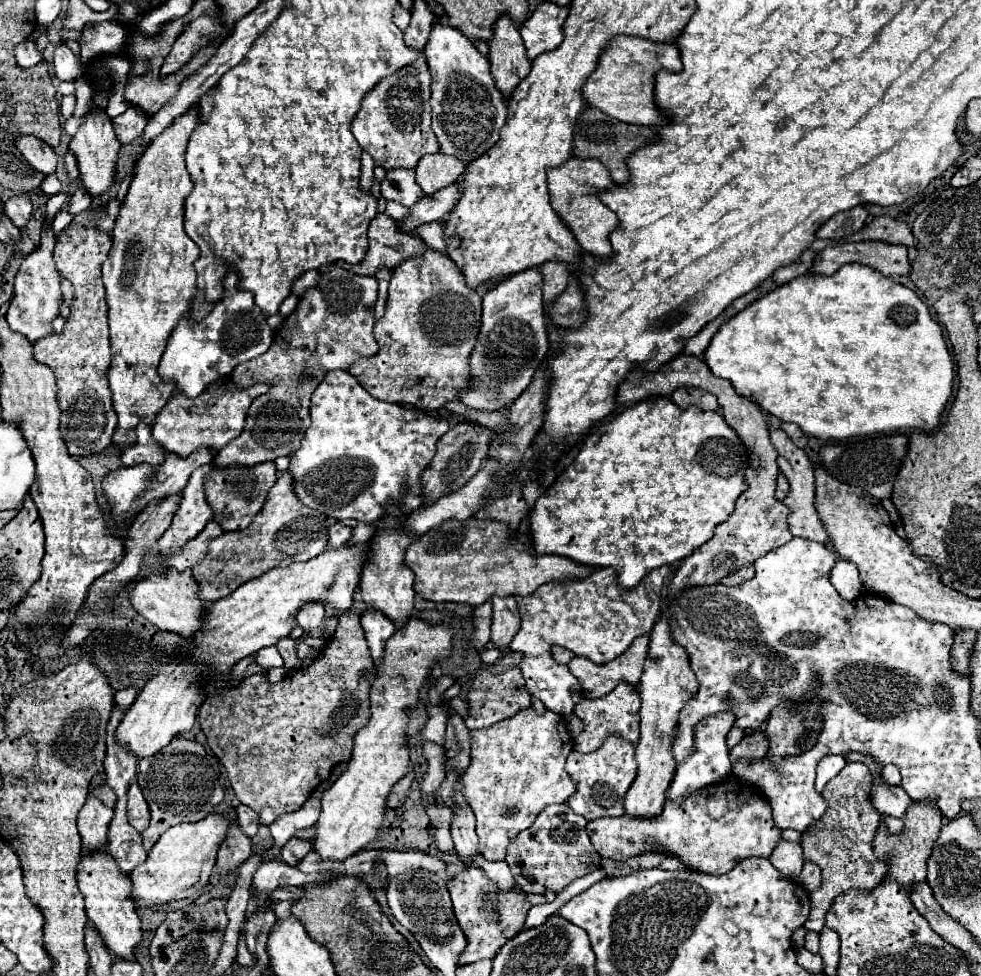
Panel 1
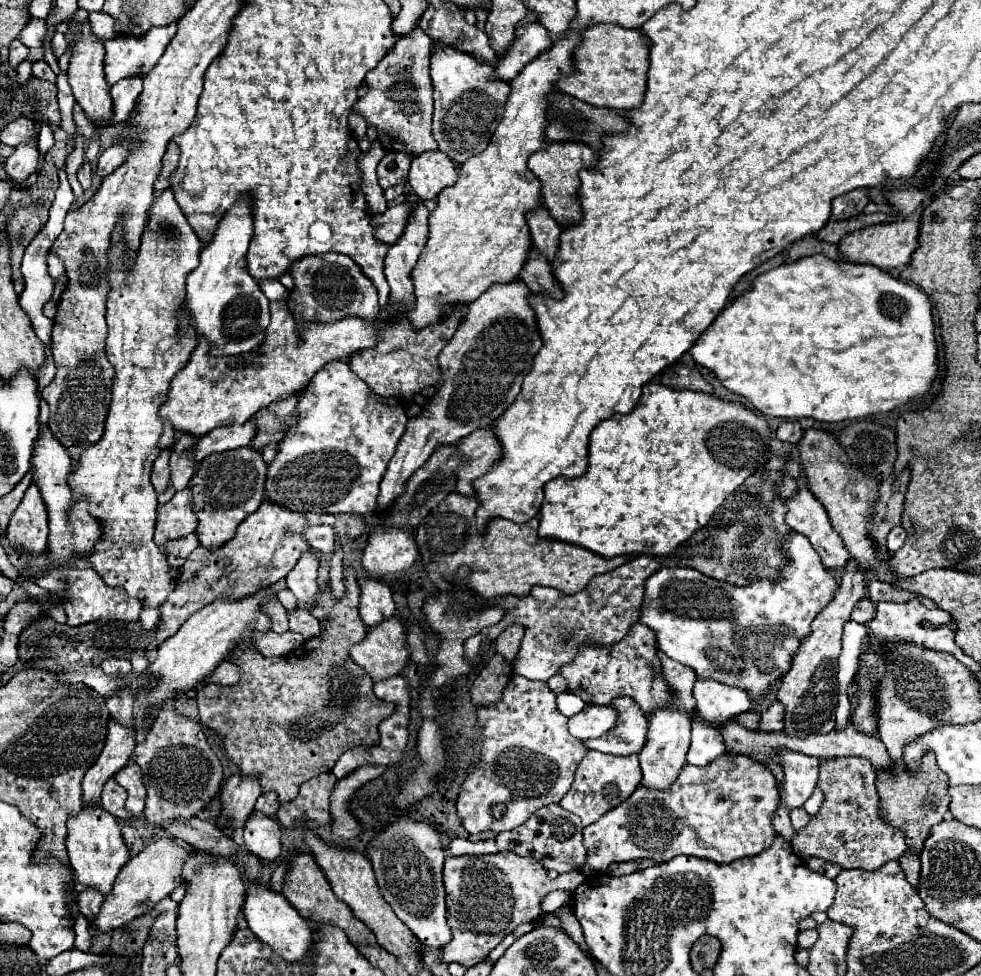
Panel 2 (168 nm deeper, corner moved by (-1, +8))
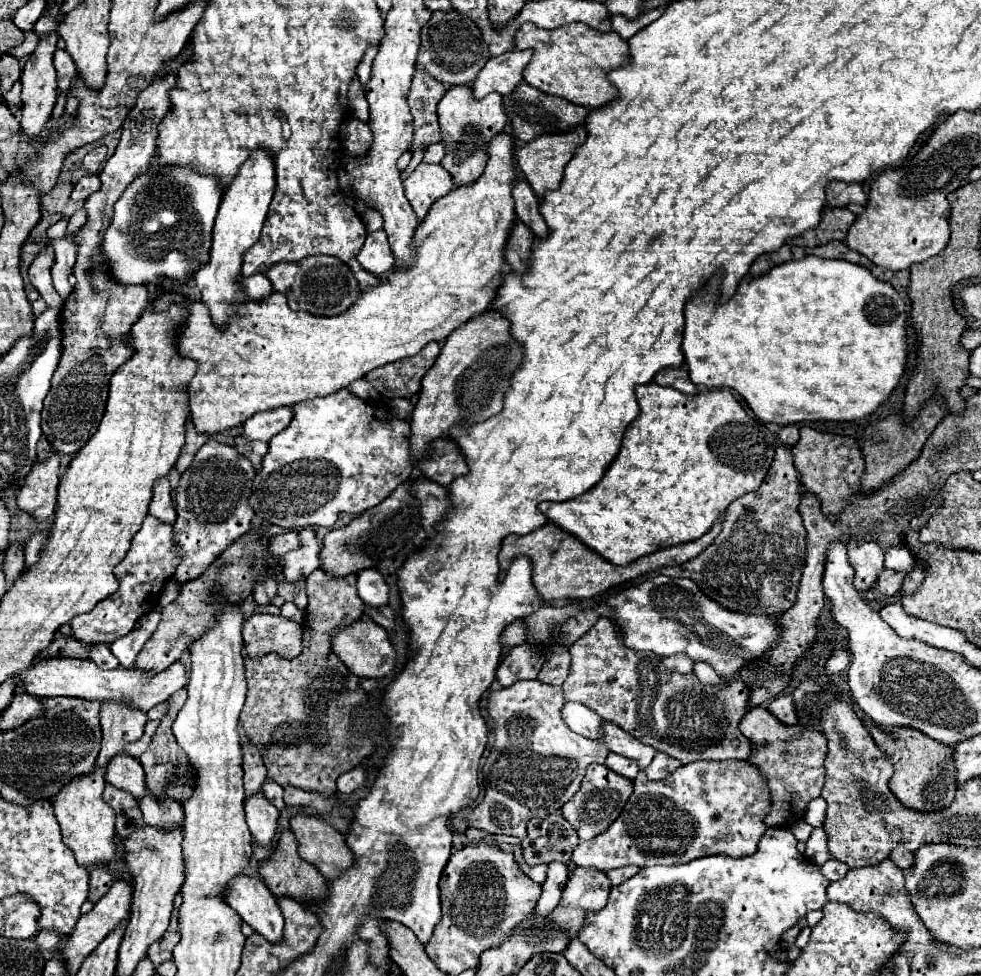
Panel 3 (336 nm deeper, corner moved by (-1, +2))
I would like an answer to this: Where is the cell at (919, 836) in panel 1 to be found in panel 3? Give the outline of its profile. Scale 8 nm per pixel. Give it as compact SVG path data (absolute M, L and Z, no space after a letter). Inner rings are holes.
M874 723L868 725L868 731L876 741L876 745L888 755L888 759L894 765L894 775L890 777L888 787L904 807L930 813L930 811L946 809L954 801L956 779L950 759L952 749L948 745L936 743L934 739L926 737L916 729L896 729L894 739L886 733L880 733L880 729Z

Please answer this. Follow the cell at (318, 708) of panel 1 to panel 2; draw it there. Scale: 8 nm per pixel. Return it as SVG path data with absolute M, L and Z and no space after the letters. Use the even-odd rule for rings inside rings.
M354 567L344 569L344 585L346 591L340 599L336 599L330 589L324 589L316 595L316 601L310 613L316 619L326 619L326 629L320 635L308 639L300 649L284 655L284 657L262 657L256 647L240 645L232 651L230 661L242 669L240 681L232 687L208 685L202 687L196 695L200 709L200 723L214 729L226 747L228 757L246 773L258 773L262 791L276 791L280 803L292 801L298 795L298 789L304 781L332 771L336 759L354 747L372 747L378 743L378 723L394 713L396 705L378 699L372 691L372 679L366 675L362 667L358 667L348 651L356 641L366 635L366 625L358 615L360 601L360 585L356 581Z

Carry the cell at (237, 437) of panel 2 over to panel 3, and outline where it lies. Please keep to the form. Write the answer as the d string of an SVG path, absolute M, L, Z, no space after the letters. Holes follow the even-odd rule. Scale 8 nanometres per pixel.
M290 407L270 409L268 413L256 413L240 427L240 435L246 441L270 441L276 433L280 433L292 419Z

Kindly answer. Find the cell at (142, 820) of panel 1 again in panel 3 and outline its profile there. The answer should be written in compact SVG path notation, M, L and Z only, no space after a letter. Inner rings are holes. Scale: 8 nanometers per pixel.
M122 753L112 759L112 763L106 769L106 781L122 791L132 793L136 801L146 795L144 769L142 769L140 761L130 757L128 753Z

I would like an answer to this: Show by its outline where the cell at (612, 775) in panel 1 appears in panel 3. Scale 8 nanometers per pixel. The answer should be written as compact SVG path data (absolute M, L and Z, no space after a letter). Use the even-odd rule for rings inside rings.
M598 763L590 765L586 769L586 775L580 783L578 793L562 807L562 815L576 829L580 841L592 839L592 837L600 835L602 831L606 831L608 825L620 815L622 807L626 805L628 797L632 795L632 789L634 789L634 781L630 781L626 777L620 777L618 773L614 773L606 765L598 765Z

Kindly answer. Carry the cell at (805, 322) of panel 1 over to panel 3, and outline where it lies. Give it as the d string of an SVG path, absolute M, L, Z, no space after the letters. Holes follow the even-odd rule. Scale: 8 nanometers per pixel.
M804 257L804 259L792 259L792 261L788 261L788 263L782 263L782 265L776 265L774 269L770 269L766 275L762 275L762 277L754 277L754 279L742 279L740 281L740 285L738 285L738 289L736 289L736 295L730 299L730 301L726 301L726 303L719 303L718 301L718 291L720 288L720 275L716 275L716 277L712 277L710 281L708 281L708 285L700 289L700 293L698 293L698 297L692 297L692 301L688 301L686 303L686 329L684 329L684 339L682 339L682 351L684 351L684 357L686 357L686 365L688 365L688 373L690 373L690 379L692 379L692 383L696 383L696 385L706 385L708 389L732 389L732 391L736 391L736 393L740 393L742 397L744 397L744 401L748 403L748 407L754 411L754 415L760 419L760 421L764 421L764 423L776 423L776 425L780 425L780 427L784 427L784 425L794 425L794 423L802 423L802 421L858 421L858 419L864 419L866 415L872 415L884 401L888 401L888 397L892 395L892 391L896 389L896 385L898 385L898 381L900 381L900 377L902 377L902 373L904 373L904 369L906 369L906 357L908 357L908 343L906 343L906 305L904 305L904 301L902 301L902 297L896 293L896 289L890 285L890 283L884 283L884 281L880 281L870 269L866 269L866 267L862 267L862 265L854 265L854 263L848 263L848 261L844 261L844 259L822 259L822 257Z

